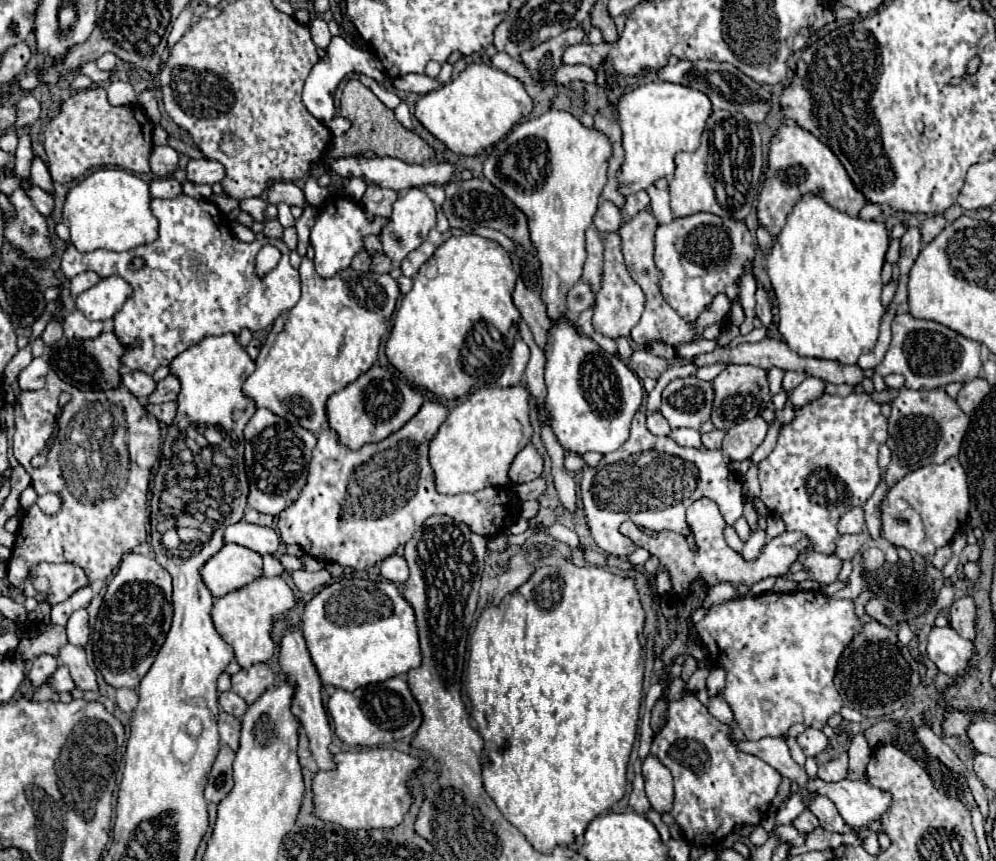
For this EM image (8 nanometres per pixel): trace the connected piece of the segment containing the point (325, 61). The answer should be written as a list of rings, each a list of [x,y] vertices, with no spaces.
[[[336,37],[332,39],[326,55],[312,67],[308,79],[306,79],[306,85],[304,85],[304,95],[302,95],[302,101],[306,105],[306,109],[324,125],[330,123],[330,119],[334,117],[334,105],[332,105],[332,95],[334,89],[338,87],[338,83],[346,77],[346,75],[352,75],[352,73],[364,73],[368,77],[374,77],[376,81],[384,83],[384,79],[388,77],[386,71],[382,69],[382,63],[378,61],[378,57],[370,51],[362,51],[362,49],[356,49],[352,47],[350,43],[346,43],[342,37]]]

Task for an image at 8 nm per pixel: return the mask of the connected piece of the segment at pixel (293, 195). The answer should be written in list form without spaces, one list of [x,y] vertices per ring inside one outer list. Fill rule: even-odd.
[[[274,181],[272,187],[268,189],[268,203],[286,203],[286,205],[298,205],[306,207],[304,193],[298,185],[288,183],[288,181]]]

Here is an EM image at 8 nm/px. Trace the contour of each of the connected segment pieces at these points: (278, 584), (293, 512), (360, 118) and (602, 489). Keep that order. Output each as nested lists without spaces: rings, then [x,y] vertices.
[[[262,577],[246,585],[246,589],[238,589],[228,593],[226,597],[218,597],[212,607],[212,621],[220,637],[232,645],[236,661],[242,669],[248,669],[256,663],[268,663],[278,649],[276,639],[272,639],[272,625],[288,615],[296,605],[294,591],[282,577]]]
[[[426,401],[402,429],[358,451],[342,445],[334,429],[320,431],[306,487],[278,519],[284,543],[296,543],[306,555],[320,561],[366,569],[392,555],[396,547],[406,545],[422,527],[424,517],[454,517],[482,537],[496,537],[508,529],[518,517],[518,499],[508,489],[486,487],[460,495],[440,495],[436,491],[428,449],[448,413],[450,409],[440,401]]]
[[[350,79],[344,87],[342,101],[340,101],[340,115],[352,121],[352,127],[342,137],[336,137],[330,141],[328,151],[324,153],[326,159],[340,159],[350,157],[356,153],[372,151],[378,157],[394,157],[404,163],[426,163],[434,159],[434,149],[416,133],[406,129],[394,115],[392,109],[388,109],[366,85],[362,85],[358,79]]]
[[[644,411],[634,415],[630,439],[618,451],[604,455],[596,467],[582,467],[580,499],[584,505],[584,517],[592,539],[608,555],[628,557],[634,553],[634,543],[618,531],[624,521],[634,521],[638,527],[654,531],[672,529],[690,535],[686,509],[702,497],[716,501],[722,517],[732,527],[740,517],[744,517],[746,497],[742,481],[728,469],[722,451],[678,447],[670,437],[652,435],[646,427]]]

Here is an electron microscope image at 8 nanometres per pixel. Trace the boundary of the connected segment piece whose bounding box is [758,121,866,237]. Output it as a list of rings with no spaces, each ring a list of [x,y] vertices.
[[[784,121],[784,125],[778,129],[770,143],[770,155],[768,155],[768,171],[766,171],[766,185],[760,193],[758,203],[758,221],[764,225],[770,235],[778,235],[786,215],[790,213],[794,201],[802,197],[802,193],[822,189],[826,201],[834,205],[834,209],[848,213],[850,217],[858,217],[860,209],[866,205],[866,197],[856,189],[856,185],[850,181],[844,165],[840,159],[832,153],[828,145],[824,145],[820,139],[816,139],[810,131],[802,129],[794,121]]]

